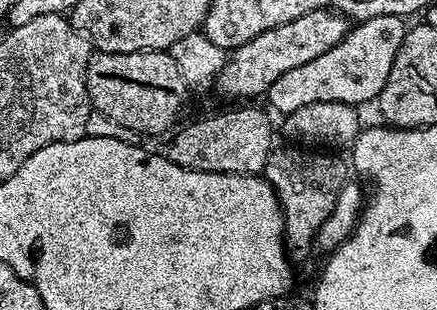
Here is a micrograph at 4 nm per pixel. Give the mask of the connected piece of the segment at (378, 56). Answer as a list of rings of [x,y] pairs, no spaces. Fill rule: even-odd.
[[[373,16],[373,20],[354,23],[341,40],[341,44],[333,44],[333,48],[317,56],[317,60],[309,60],[309,64],[301,64],[301,68],[292,68],[290,72],[285,72],[285,76],[273,80],[265,95],[266,101],[271,101],[270,109],[276,115],[279,113],[279,116],[286,116],[297,112],[297,108],[305,108],[305,104],[332,102],[359,108],[362,107],[362,102],[374,103],[381,88],[385,88],[385,80],[389,80],[389,68],[393,68],[393,60],[397,60],[397,52],[407,35],[409,26],[405,23],[403,18],[397,16]]]

